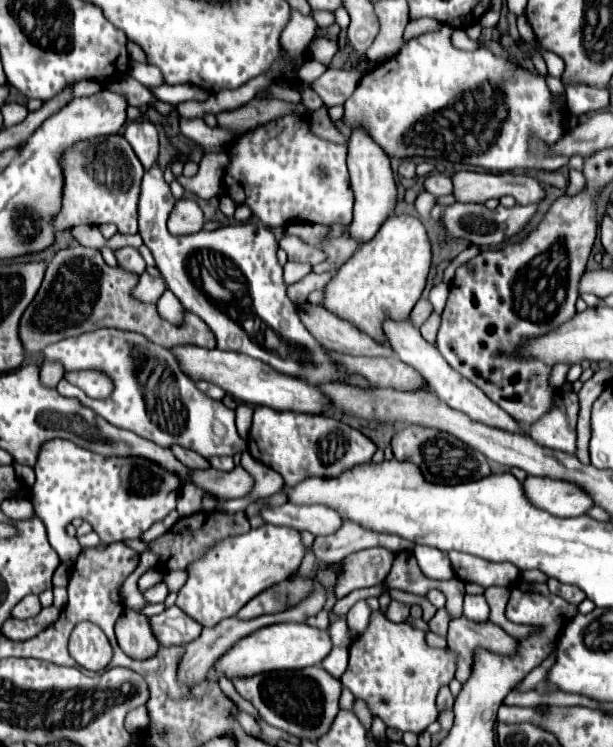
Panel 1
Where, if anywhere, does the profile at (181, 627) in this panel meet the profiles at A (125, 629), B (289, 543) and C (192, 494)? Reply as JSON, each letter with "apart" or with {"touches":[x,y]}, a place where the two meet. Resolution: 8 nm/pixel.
{"A":{"touches":[153,631]},"B":{"touches":[189,615]},"C":"apart"}

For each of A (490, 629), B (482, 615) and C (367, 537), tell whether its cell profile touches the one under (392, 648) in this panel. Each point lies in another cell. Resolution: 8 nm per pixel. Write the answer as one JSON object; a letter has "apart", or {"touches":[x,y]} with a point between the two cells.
{"A":{"touches":[457,659]},"B":"apart","C":"apart"}

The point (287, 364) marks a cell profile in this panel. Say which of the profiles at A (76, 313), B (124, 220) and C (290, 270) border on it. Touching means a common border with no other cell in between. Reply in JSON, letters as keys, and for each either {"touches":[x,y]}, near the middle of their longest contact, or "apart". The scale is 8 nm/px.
{"A":{"touches":[205,323]},"B":{"touches":[138,199]},"C":{"touches":[283,276]}}

